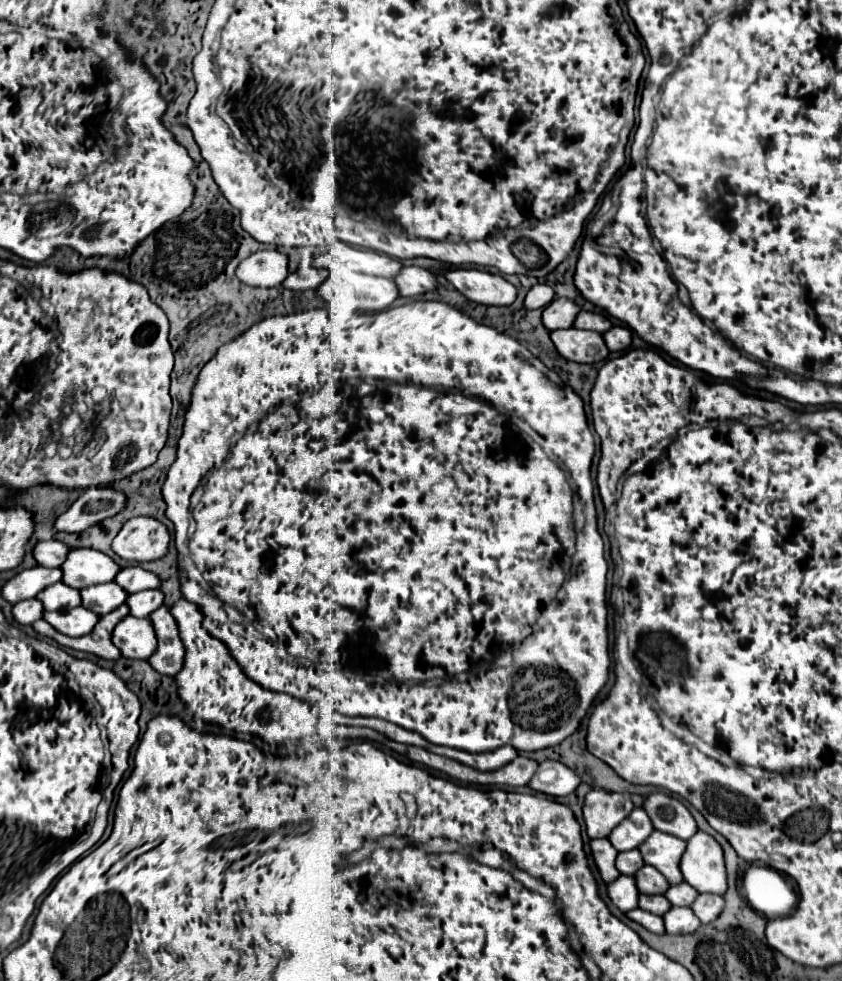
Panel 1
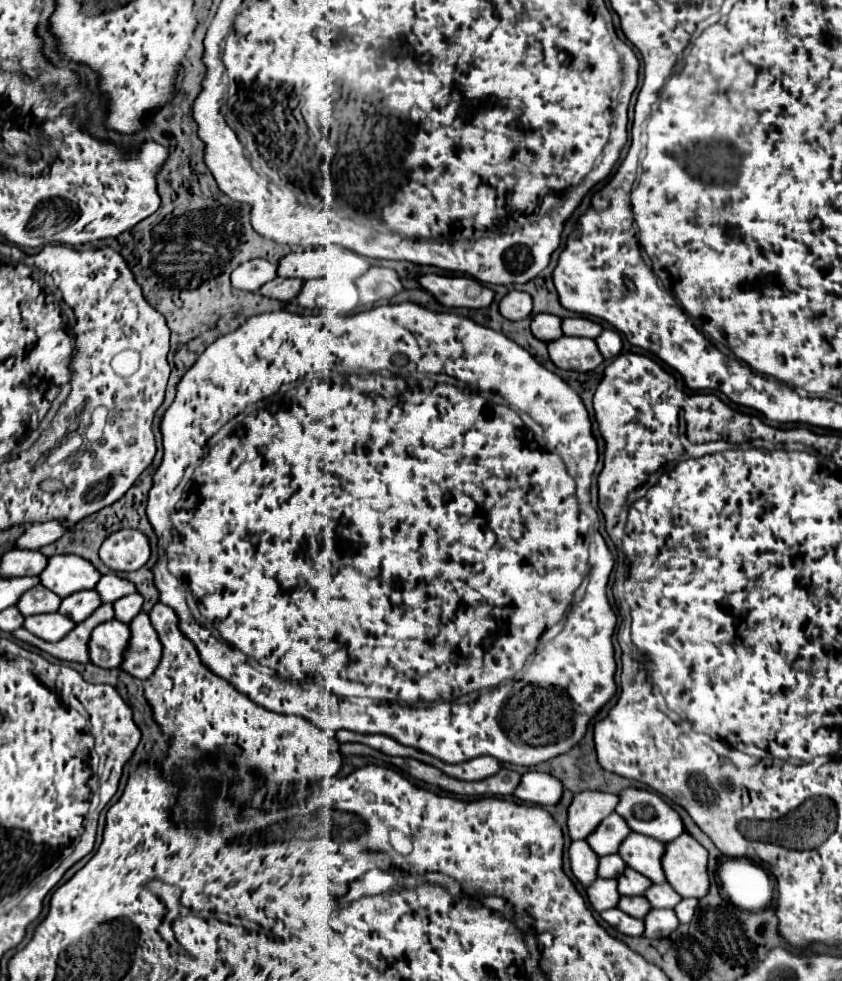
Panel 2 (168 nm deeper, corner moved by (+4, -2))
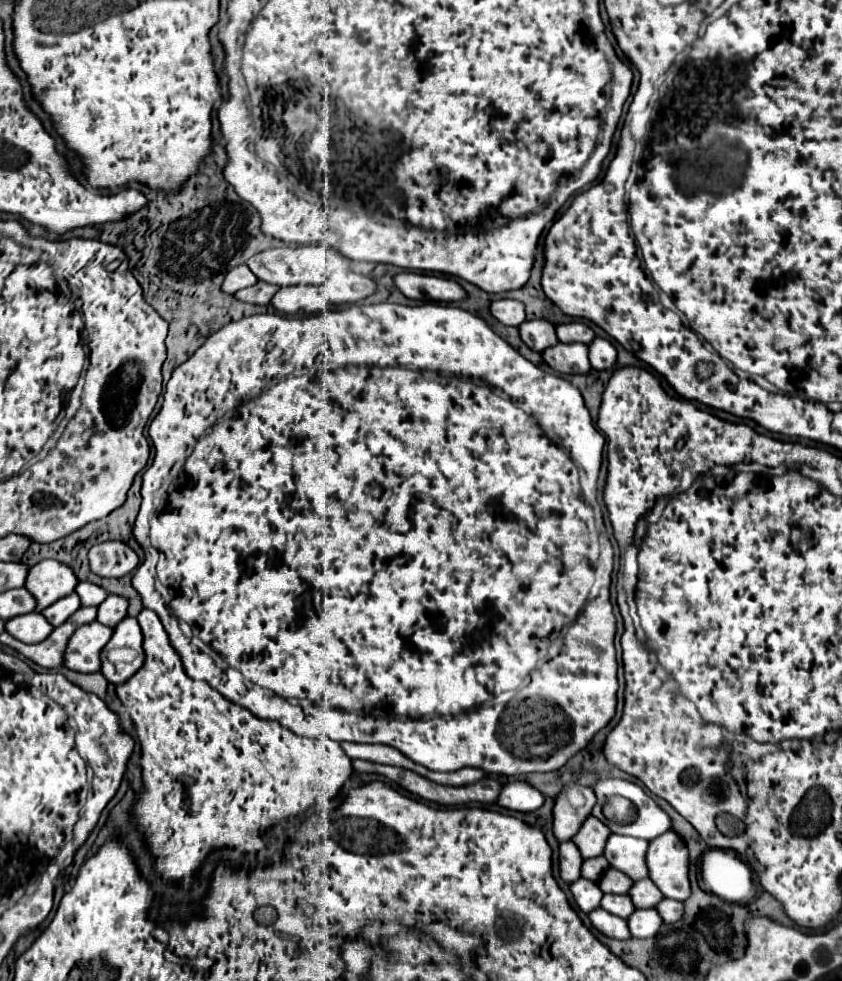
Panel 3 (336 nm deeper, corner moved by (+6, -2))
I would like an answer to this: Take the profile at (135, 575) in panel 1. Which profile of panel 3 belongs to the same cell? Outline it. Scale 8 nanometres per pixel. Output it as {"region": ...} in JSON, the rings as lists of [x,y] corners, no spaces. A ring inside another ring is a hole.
{"region":[[[86,581],[76,587],[76,593],[80,595],[84,607],[90,607],[90,605],[98,607],[108,597],[108,591],[104,587],[100,587],[96,583],[86,583]]]}

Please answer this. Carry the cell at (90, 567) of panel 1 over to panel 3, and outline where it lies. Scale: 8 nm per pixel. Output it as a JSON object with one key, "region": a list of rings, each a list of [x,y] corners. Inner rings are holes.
{"region":[[[44,559],[36,563],[26,579],[26,589],[38,601],[36,611],[42,611],[48,605],[56,603],[58,599],[74,593],[76,585],[78,585],[76,573],[66,563],[54,559]]]}

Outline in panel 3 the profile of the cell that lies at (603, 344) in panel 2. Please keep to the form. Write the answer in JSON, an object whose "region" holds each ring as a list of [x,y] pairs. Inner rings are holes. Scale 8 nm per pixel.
{"region":[[[596,337],[590,343],[590,365],[592,369],[610,369],[616,363],[616,349],[608,339]]]}

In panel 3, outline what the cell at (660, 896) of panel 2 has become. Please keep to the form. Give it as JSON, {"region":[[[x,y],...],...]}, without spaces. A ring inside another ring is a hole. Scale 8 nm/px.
{"region":[[[642,879],[636,881],[628,893],[632,897],[632,903],[636,909],[650,909],[656,907],[656,903],[660,903],[660,899],[664,899],[662,891],[650,881],[650,879]]]}

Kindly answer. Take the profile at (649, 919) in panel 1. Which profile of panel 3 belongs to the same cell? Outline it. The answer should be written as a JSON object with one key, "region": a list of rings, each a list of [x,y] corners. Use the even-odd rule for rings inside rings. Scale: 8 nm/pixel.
{"region":[[[594,909],[588,917],[590,917],[592,925],[606,937],[612,937],[612,939],[630,939],[632,937],[628,931],[628,921],[614,917],[612,913],[608,913],[604,909]]]}

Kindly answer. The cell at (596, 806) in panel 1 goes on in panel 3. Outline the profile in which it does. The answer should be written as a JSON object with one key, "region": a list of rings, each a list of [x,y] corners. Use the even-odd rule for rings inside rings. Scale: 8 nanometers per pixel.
{"region":[[[568,783],[556,797],[554,805],[554,835],[558,841],[570,841],[582,827],[584,819],[592,815],[596,795],[590,787]]]}

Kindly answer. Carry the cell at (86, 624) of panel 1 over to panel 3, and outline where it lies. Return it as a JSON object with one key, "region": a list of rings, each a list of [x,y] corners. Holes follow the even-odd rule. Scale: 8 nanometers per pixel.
{"region":[[[32,611],[20,617],[8,619],[6,631],[24,643],[40,643],[54,631],[54,627],[44,619],[42,613]]]}

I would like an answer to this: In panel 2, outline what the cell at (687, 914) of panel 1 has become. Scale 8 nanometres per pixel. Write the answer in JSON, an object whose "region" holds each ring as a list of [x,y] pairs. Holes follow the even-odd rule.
{"region":[[[650,909],[644,921],[644,937],[648,939],[660,939],[666,937],[674,927],[678,927],[678,919],[674,911],[662,911],[662,909]]]}

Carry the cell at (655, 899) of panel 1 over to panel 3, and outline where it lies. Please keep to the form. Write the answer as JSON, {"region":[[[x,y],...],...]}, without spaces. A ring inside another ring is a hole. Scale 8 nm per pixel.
{"region":[[[612,893],[602,897],[602,909],[606,909],[612,915],[632,915],[632,911],[636,911],[628,895],[612,895]]]}

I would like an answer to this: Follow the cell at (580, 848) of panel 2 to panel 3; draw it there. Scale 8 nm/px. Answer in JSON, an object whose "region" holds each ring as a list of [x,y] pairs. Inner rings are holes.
{"region":[[[564,841],[560,843],[560,877],[568,883],[574,883],[576,879],[580,879],[580,869],[582,869],[582,855],[576,849],[574,841]]]}

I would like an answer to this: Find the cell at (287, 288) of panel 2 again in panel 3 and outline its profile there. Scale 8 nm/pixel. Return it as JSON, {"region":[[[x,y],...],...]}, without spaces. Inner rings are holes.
{"region":[[[256,283],[254,287],[240,289],[236,293],[236,299],[246,301],[246,303],[256,303],[256,305],[268,305],[272,301],[272,297],[276,295],[276,291],[280,291],[280,287],[276,287],[272,283]]]}

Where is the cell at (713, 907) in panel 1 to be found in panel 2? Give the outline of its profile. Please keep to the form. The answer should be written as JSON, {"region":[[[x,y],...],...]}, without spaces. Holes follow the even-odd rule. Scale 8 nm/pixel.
{"region":[[[682,899],[676,907],[674,907],[674,913],[678,917],[680,923],[690,923],[690,919],[694,917],[694,907],[698,905],[696,899]]]}

